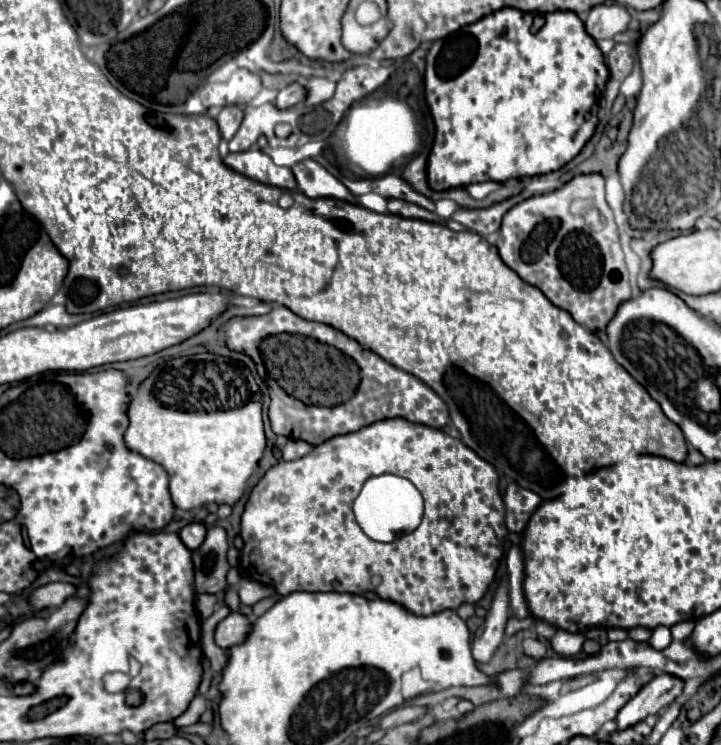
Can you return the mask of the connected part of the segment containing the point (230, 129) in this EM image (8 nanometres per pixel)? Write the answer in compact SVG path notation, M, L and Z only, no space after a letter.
M224 107L216 117L222 139L230 141L230 137L236 133L240 121L242 121L242 107Z

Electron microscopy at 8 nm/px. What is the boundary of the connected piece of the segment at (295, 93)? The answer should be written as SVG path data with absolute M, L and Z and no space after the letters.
M292 83L288 85L286 89L282 89L276 97L276 107L278 109L288 109L288 107L294 107L298 103L302 103L304 99L308 97L308 91L302 83Z

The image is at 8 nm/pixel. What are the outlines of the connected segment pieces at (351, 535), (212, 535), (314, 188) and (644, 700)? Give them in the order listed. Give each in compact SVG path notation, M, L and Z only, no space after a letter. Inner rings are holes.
M384 419L384 421L376 421L372 425L362 427L360 431L346 433L346 435L336 435L330 441L314 447L308 455L304 455L300 459L294 459L294 461L280 461L264 473L264 477L252 489L252 493L246 501L244 513L242 513L240 535L244 539L244 547L242 547L242 553L240 553L240 567L238 569L244 577L254 579L262 585L274 587L278 595L288 595L288 593L294 593L294 591L322 591L322 593L324 591L338 591L338 593L364 595L364 593L372 591L380 599L400 603L412 615L424 617L424 615L434 615L442 609L458 609L458 605L464 605L464 603L478 603L482 599L482 595L488 591L490 583L494 581L494 575L496 575L496 569L498 569L498 563L500 563L500 557L502 557L502 541L504 541L506 533L508 533L508 529L504 525L504 501L502 501L500 491L498 491L498 475L496 475L496 469L488 461L480 459L460 439L454 439L454 437L446 435L444 431L438 431L438 429L432 429L432 427L426 427L426 425L418 425L418 423L410 423L406 419ZM380 473L392 473L392 475L410 479L416 485L416 489L422 493L424 505L426 505L422 523L412 533L400 535L392 543L372 541L360 529L360 525L356 523L354 513L352 513L352 503L354 503L356 495L360 493L364 481L368 477L374 477L374 475L380 475Z
M222 527L208 529L204 543L192 551L194 563L194 587L196 593L222 593L226 589L226 573L230 569L226 561L228 537Z
M312 159L296 163L292 167L292 173L296 177L298 189L312 199L332 197L332 199L340 199L340 201L354 201L352 193L334 175L330 175L322 165L318 165Z
M670 673L656 675L648 685L644 685L618 713L618 729L626 729L648 715L658 715L660 709L668 707L684 689L684 681Z

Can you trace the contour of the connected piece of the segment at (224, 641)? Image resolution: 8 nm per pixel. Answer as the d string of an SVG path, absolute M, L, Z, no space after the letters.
M230 613L216 625L214 641L220 649L230 649L232 645L238 645L246 639L248 627L248 617L244 617L242 613Z

